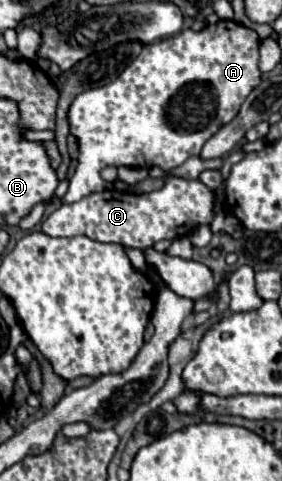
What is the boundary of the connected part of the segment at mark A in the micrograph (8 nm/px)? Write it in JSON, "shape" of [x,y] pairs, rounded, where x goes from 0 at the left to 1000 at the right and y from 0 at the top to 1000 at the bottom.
{"shape":[[[777,44],[762,52],[734,52],[727,60],[713,64],[684,64],[684,60],[663,60],[663,64],[642,64],[635,73],[621,77],[599,77],[599,81],[578,81],[578,85],[550,85],[550,89],[528,89],[500,102],[500,110],[479,119],[479,127],[387,177],[372,181],[344,181],[344,185],[316,185],[287,198],[266,202],[266,210],[252,214],[245,222],[245,235],[238,235],[238,252],[245,252],[245,272],[252,281],[273,285],[273,301],[280,301],[280,343],[259,360],[259,368],[245,372],[245,393],[238,401],[216,410],[216,422],[259,422],[259,418],[280,418],[287,410],[309,410],[316,401],[358,399],[387,393],[401,393],[390,380],[365,374],[358,364],[358,351],[379,347],[379,343],[401,343],[401,347],[500,347],[500,351],[535,351],[535,347],[571,347],[578,356],[599,356],[599,351],[621,351],[635,343],[649,343],[670,326],[684,322],[706,322],[713,318],[713,306],[727,301],[727,293],[741,285],[755,285],[791,260],[805,260],[812,252],[826,252],[848,235],[848,222],[862,218],[869,202],[926,173],[926,148],[911,139],[911,127],[918,127],[918,73],[897,64],[897,60],[876,60],[833,44]]]}

